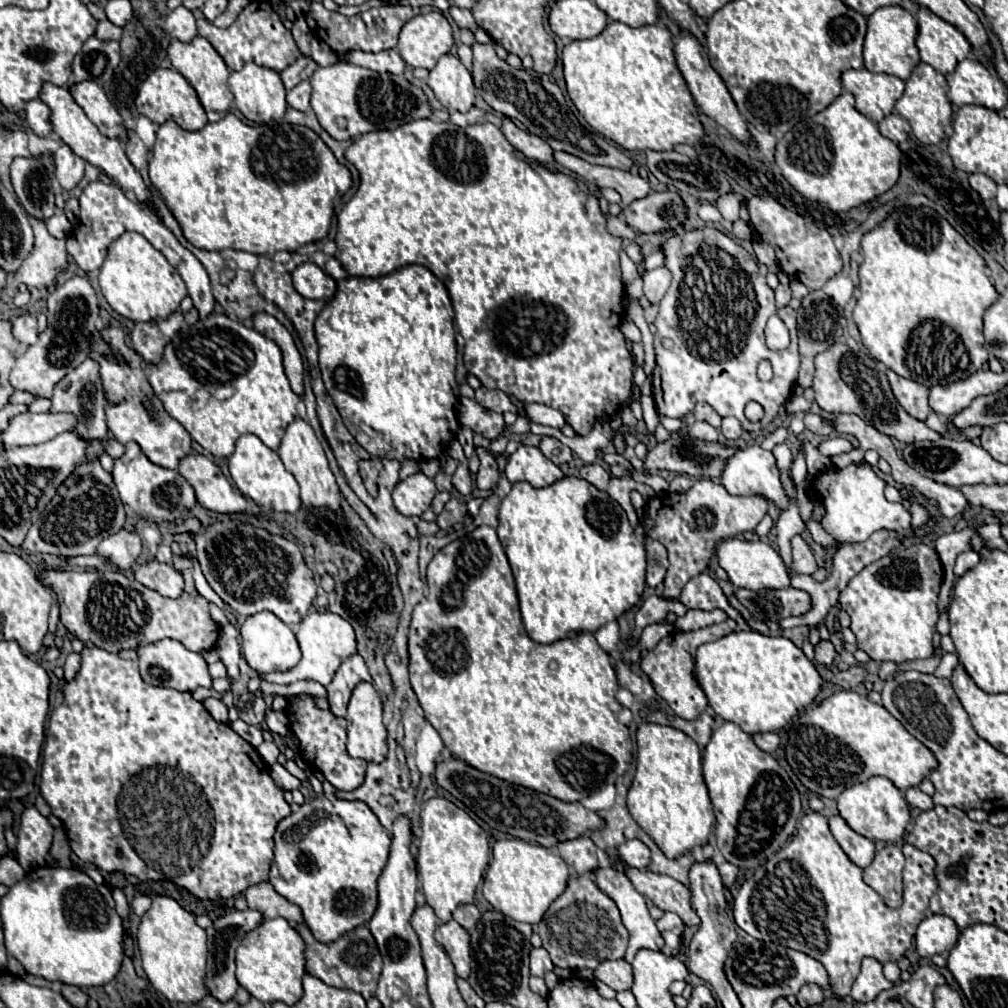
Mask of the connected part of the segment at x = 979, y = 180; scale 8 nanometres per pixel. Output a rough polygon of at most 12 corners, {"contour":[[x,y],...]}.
{"contour":[[970,174],[968,182],[982,198],[994,198],[996,182],[984,174]]}

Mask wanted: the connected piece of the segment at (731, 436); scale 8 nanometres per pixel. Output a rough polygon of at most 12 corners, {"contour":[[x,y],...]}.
{"contour":[[724,418],[720,430],[728,440],[744,434],[736,418]]}

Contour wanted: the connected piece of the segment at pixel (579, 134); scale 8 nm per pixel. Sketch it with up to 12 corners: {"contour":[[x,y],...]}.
{"contour":[[474,44],[482,98],[552,150],[630,170],[632,160],[588,132],[538,76]]}

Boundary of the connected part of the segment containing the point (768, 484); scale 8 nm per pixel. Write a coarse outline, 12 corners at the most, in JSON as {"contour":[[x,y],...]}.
{"contour":[[738,450],[722,486],[734,496],[764,496],[780,512],[790,504],[772,452]]}

